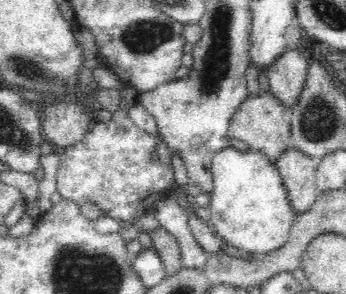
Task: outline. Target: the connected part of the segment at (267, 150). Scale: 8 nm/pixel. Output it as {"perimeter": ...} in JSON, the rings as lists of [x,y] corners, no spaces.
{"perimeter":[[[260,92],[257,97],[247,97],[231,121],[231,134],[249,144],[250,151],[260,153],[270,163],[277,164],[285,151],[291,150],[291,124],[284,109],[270,92]]]}

